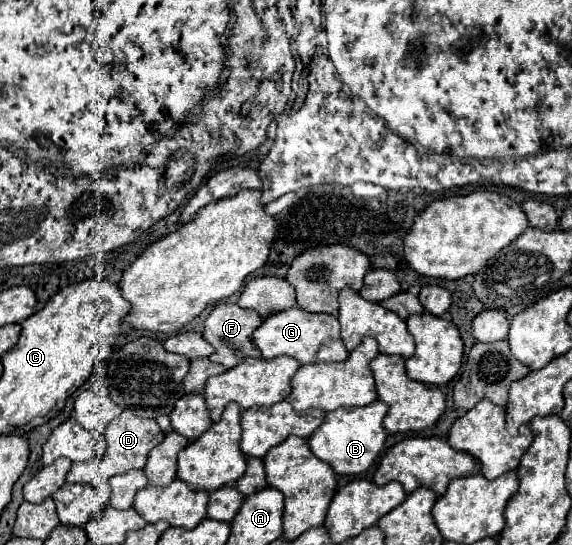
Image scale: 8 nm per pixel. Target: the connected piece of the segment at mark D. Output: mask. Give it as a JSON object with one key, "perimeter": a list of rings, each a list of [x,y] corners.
{"perimeter":[[[124,409],[118,415],[118,419],[114,419],[110,423],[110,427],[106,427],[104,439],[106,439],[106,451],[100,457],[94,457],[94,459],[84,461],[84,463],[72,463],[72,469],[66,477],[68,483],[98,485],[98,483],[108,481],[114,475],[120,475],[120,473],[126,473],[126,471],[132,471],[132,469],[144,469],[150,449],[156,447],[164,439],[164,433],[154,419],[134,417],[130,409]]]}

